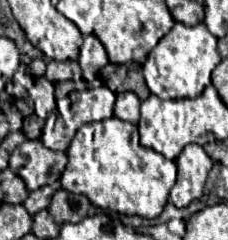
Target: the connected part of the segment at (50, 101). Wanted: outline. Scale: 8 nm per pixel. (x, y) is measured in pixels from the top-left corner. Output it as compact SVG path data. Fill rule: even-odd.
M44 76L34 77L35 83L28 90L27 97L33 100L35 114L42 119L46 119L56 108L55 86Z

